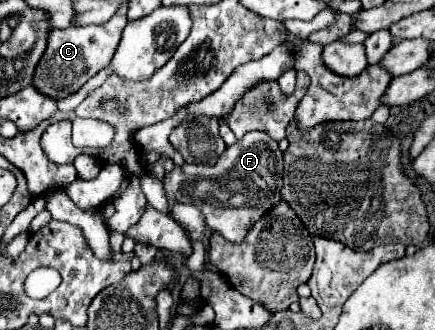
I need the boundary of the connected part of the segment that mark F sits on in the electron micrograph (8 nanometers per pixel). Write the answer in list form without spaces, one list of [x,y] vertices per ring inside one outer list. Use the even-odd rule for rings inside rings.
[[[250,131],[232,147],[226,147],[216,165],[174,167],[162,183],[170,205],[174,201],[186,201],[198,207],[212,231],[220,233],[226,241],[242,243],[252,225],[282,201],[282,167],[282,151],[278,149],[278,143],[272,137],[266,137],[266,133]],[[234,195],[244,201],[242,207],[230,205]]]

